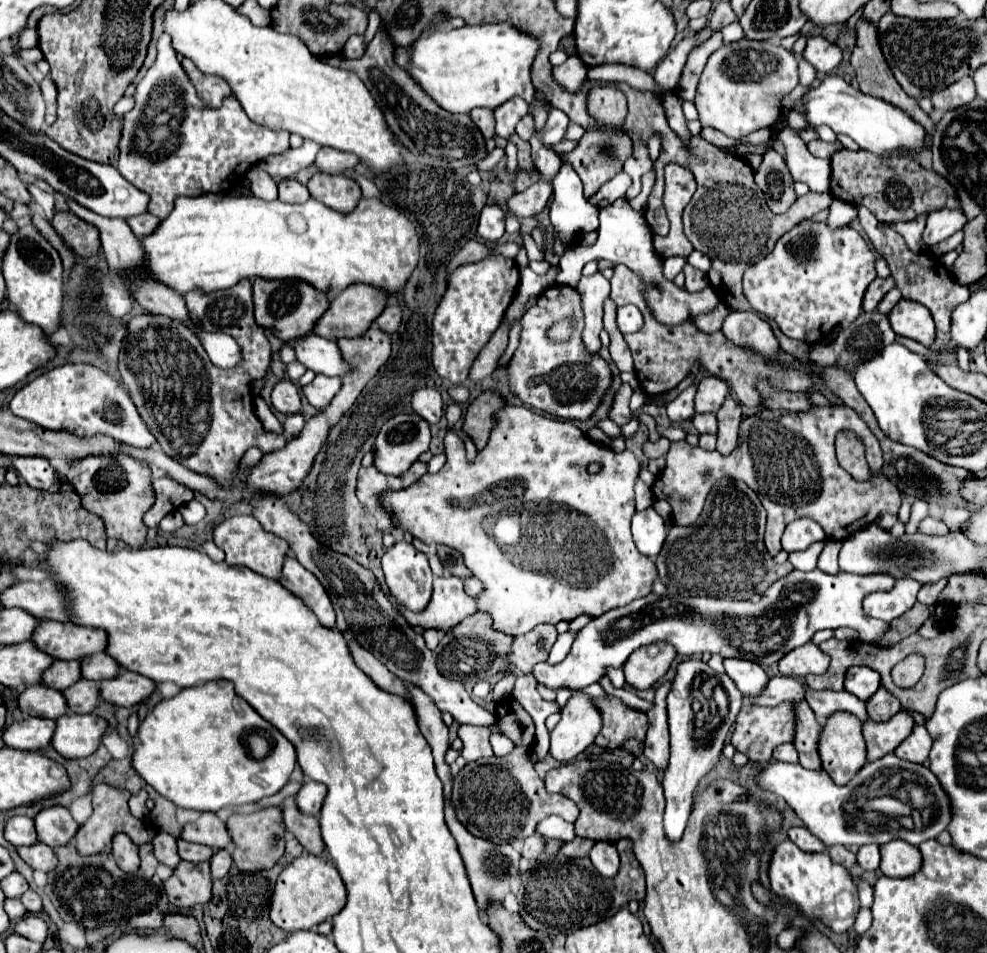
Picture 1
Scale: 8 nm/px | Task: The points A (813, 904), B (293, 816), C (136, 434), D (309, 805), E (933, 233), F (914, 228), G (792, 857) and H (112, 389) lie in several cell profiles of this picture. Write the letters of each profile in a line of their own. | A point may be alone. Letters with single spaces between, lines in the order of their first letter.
A G
B
C H
D
E
F

